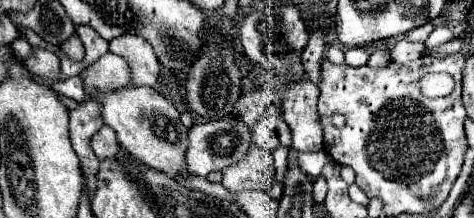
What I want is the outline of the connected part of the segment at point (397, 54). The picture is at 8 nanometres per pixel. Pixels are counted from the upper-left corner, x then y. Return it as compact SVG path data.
M406 39L398 41L394 45L394 49L390 51L390 59L392 63L398 63L398 65L406 65L410 61L416 61L418 57L422 57L426 53L426 47L422 43L410 43Z

